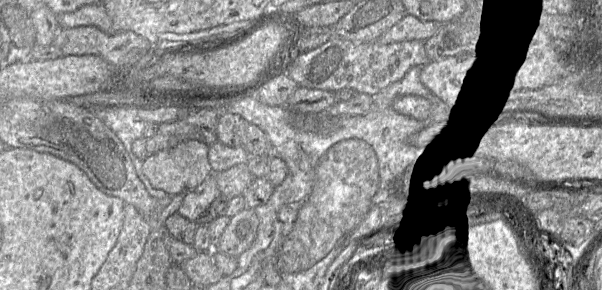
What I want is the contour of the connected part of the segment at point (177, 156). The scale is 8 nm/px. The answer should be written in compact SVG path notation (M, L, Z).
M187 140L175 147L148 155L142 164L142 171L150 183L171 195L190 191L207 179L212 172L208 144L198 140Z

